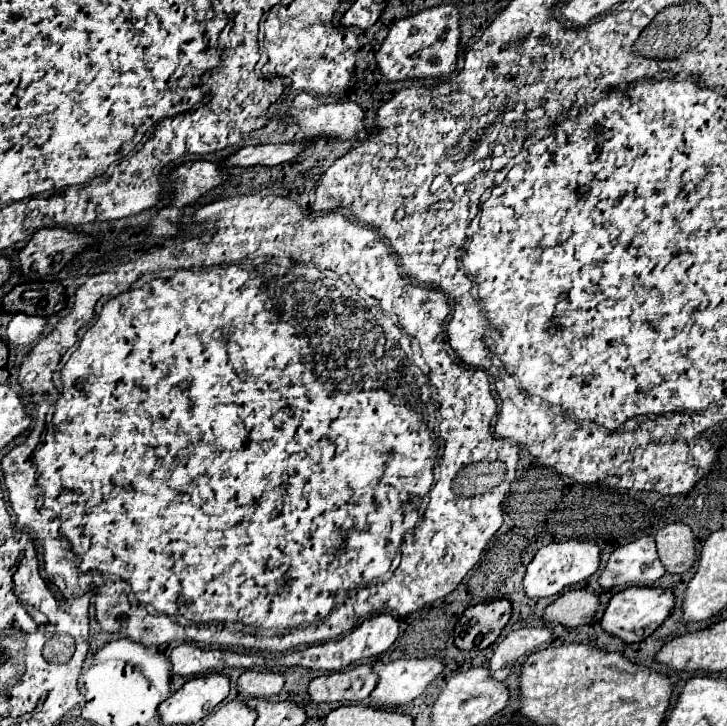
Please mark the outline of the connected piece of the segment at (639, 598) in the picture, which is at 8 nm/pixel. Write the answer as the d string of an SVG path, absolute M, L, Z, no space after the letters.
M628 587L620 593L616 593L600 621L602 629L606 633L612 633L616 637L620 637L626 643L634 643L634 641L644 641L652 631L658 629L658 625L662 625L668 615L672 613L676 605L676 597L672 589L662 589L662 587Z

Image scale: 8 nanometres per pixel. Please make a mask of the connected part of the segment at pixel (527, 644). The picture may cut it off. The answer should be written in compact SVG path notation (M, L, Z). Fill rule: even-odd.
M526 627L510 631L494 651L490 659L490 673L496 681L504 681L510 675L510 667L524 655L532 653L538 645L546 643L552 637L550 627Z

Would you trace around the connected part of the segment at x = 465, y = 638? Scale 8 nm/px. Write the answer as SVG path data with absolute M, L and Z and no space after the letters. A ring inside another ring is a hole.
M496 599L468 607L456 623L456 647L464 651L490 647L512 615L510 599ZM474 619L474 625L468 625Z

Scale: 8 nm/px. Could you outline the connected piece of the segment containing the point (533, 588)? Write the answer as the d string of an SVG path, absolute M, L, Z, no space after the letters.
M570 539L564 543L552 543L542 547L532 563L528 565L524 577L524 591L528 597L552 597L564 587L588 579L600 567L600 547L590 541Z

